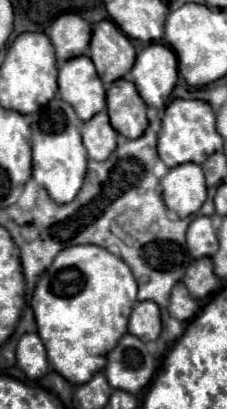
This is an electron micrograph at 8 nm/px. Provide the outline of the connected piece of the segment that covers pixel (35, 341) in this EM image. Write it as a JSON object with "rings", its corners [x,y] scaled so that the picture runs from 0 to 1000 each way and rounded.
{"rings":[[[106,817],[79,836],[70,851],[70,880],[79,895],[106,905],[106,914],[132,929],[167,929],[211,910],[211,875],[203,875],[203,851],[167,817]]]}

